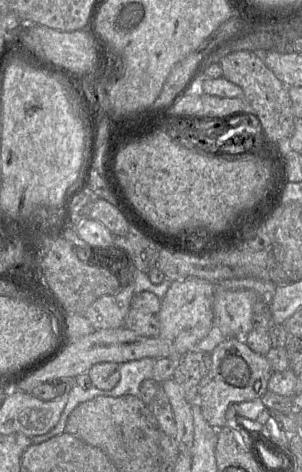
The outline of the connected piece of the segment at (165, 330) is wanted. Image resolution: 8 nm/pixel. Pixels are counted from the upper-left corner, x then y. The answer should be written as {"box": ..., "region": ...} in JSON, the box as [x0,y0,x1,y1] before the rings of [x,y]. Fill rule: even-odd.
{"box":[158,277,215,356],"region":[[[188,277],[173,281],[161,300],[158,314],[159,337],[173,343],[176,356],[183,356],[194,350],[195,345],[202,340],[214,325],[213,302],[215,283],[198,277]]]}

